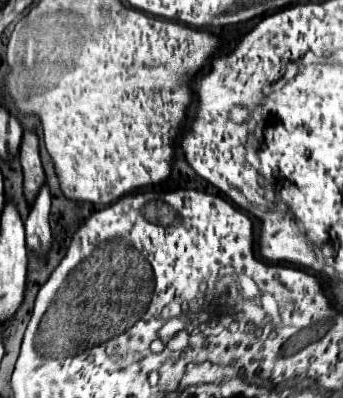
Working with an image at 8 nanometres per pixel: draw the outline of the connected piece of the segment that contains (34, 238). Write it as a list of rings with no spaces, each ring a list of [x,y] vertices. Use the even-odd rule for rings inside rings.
[[[44,183],[34,199],[34,203],[30,205],[30,213],[24,221],[24,229],[26,229],[26,243],[28,247],[42,255],[50,249],[50,225],[48,225],[48,213],[50,213],[50,189]]]

